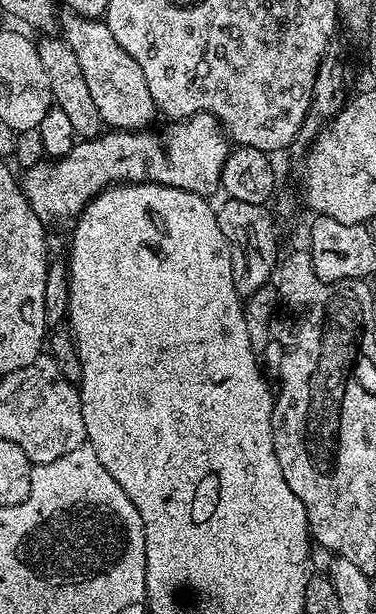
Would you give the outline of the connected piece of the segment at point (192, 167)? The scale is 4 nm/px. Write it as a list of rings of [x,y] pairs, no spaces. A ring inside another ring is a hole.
[[[196,113],[193,117],[173,120],[165,129],[153,131],[104,131],[88,140],[77,140],[65,157],[57,157],[51,163],[39,163],[23,170],[22,188],[24,198],[30,203],[34,215],[49,230],[71,230],[81,211],[95,197],[112,185],[165,185],[182,191],[211,198],[215,189],[221,188],[222,169],[230,152],[230,138],[224,126],[213,113]]]

